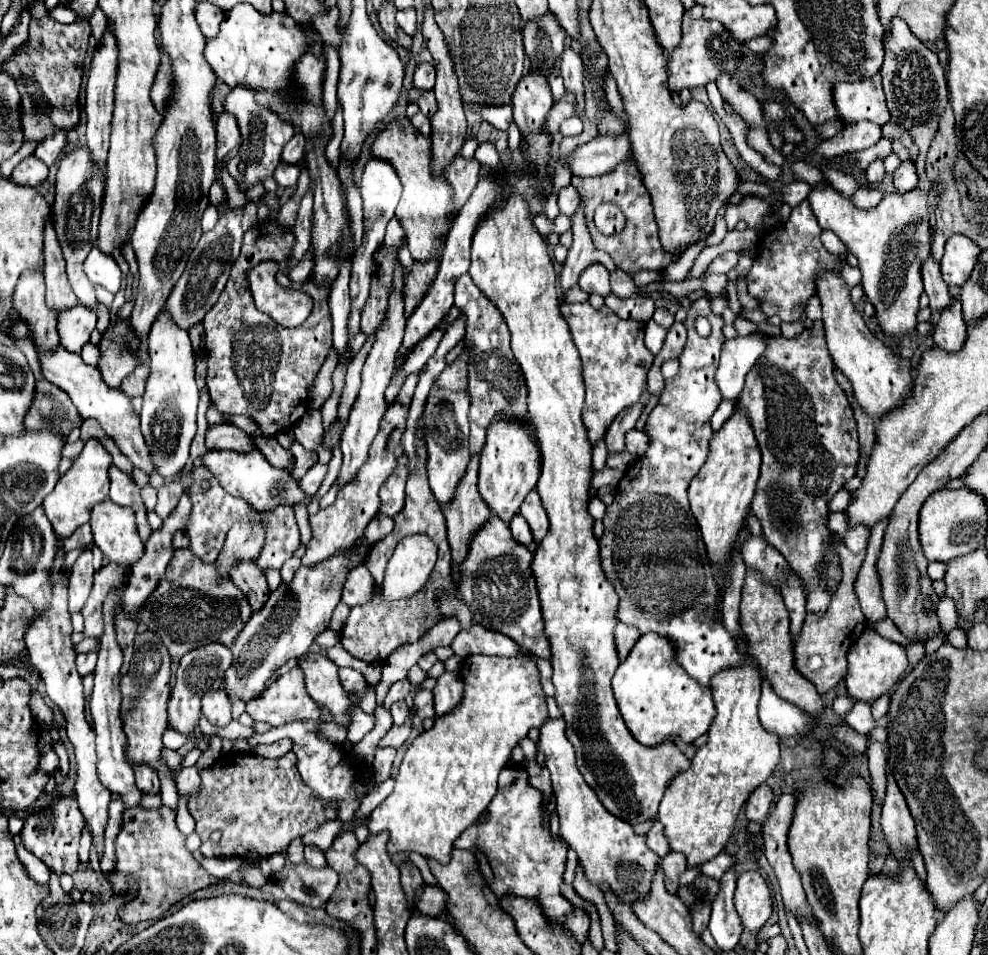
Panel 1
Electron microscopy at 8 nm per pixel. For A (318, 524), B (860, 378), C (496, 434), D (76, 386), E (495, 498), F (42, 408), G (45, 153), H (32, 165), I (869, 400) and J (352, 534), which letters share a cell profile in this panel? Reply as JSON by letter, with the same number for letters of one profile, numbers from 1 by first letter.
{"A":1,"B":2,"C":3,"D":4,"E":3,"F":5,"G":6,"H":7,"I":2,"J":1}

